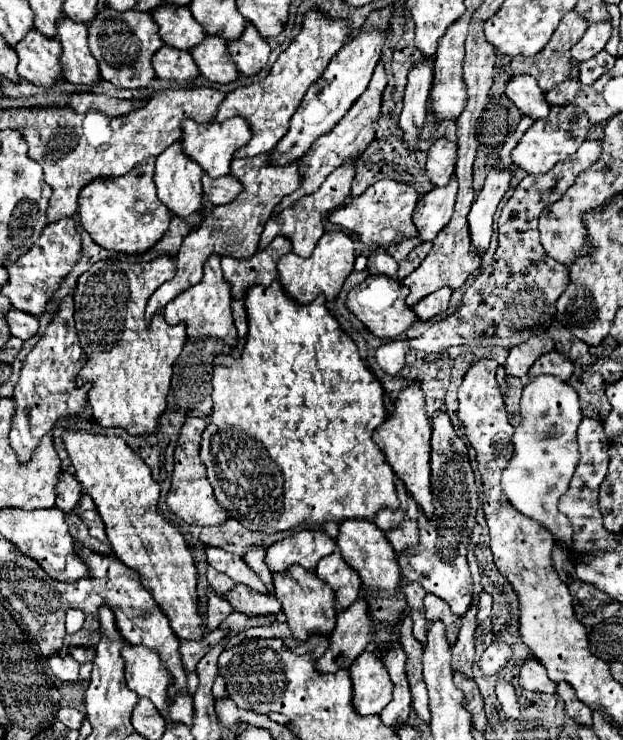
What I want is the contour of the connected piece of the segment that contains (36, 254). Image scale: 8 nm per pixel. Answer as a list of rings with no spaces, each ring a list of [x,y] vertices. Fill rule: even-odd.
[[[71,217],[45,225],[33,247],[25,255],[21,255],[21,259],[15,259],[13,263],[5,265],[9,273],[9,283],[3,285],[1,293],[11,299],[11,305],[15,309],[31,315],[41,315],[45,311],[45,303],[49,301],[51,293],[59,287],[61,279],[73,269],[75,261],[79,259],[79,251],[81,251],[81,237]]]

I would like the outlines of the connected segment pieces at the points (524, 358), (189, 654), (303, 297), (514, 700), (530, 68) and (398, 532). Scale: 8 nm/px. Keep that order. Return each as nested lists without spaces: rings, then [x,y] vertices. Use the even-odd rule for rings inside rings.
[[[533,335],[525,343],[511,347],[511,351],[507,355],[507,361],[503,365],[505,373],[513,375],[513,377],[519,377],[519,379],[527,377],[529,367],[535,363],[535,359],[541,353],[547,353],[551,349],[555,349],[555,341],[553,339],[549,339],[547,335]]]
[[[211,631],[205,637],[201,637],[199,641],[183,641],[181,647],[179,647],[179,655],[181,655],[181,661],[183,661],[183,669],[187,673],[189,671],[195,671],[197,659],[201,659],[213,645],[221,643],[223,637],[225,637],[223,631]]]
[[[327,231],[319,239],[311,257],[301,259],[295,253],[281,255],[281,259],[277,263],[277,271],[279,271],[281,283],[285,285],[285,291],[289,291],[289,295],[293,299],[297,299],[299,303],[311,303],[319,293],[323,293],[327,297],[327,301],[335,299],[343,287],[343,281],[353,271],[353,261],[355,261],[353,245],[355,245],[355,241],[347,233]]]
[[[499,679],[497,681],[497,687],[495,687],[495,693],[497,693],[497,699],[505,711],[505,715],[509,719],[519,719],[521,717],[521,705],[519,705],[519,689],[511,683],[507,683],[505,679]]]
[[[577,9],[569,11],[569,13],[561,19],[559,27],[555,29],[551,41],[549,41],[537,55],[533,55],[533,57],[513,57],[513,61],[511,61],[511,71],[513,71],[513,75],[523,75],[523,73],[525,73],[525,75],[535,77],[535,81],[539,83],[539,87],[541,87],[543,91],[549,91],[549,89],[557,87],[559,83],[563,83],[563,81],[567,79],[569,69],[571,69],[569,49],[581,39],[581,35],[583,35],[585,31],[587,31],[585,19],[581,19],[581,15],[577,15]]]
[[[409,497],[407,515],[401,521],[401,527],[395,527],[393,531],[389,531],[387,539],[391,541],[391,545],[397,553],[403,551],[405,547],[411,547],[413,543],[417,543],[417,503],[413,503],[411,497]]]

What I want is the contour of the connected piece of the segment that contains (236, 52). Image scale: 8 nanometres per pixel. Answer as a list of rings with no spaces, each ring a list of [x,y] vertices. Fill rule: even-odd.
[[[247,23],[245,31],[241,33],[241,39],[229,41],[229,53],[239,73],[255,75],[267,65],[271,47],[265,39],[261,39],[261,35],[257,35],[257,29],[251,23]]]

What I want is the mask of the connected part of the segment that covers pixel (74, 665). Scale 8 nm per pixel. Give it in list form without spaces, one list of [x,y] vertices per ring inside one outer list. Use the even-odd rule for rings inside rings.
[[[49,657],[49,667],[59,681],[77,681],[79,679],[79,663],[73,657]]]

